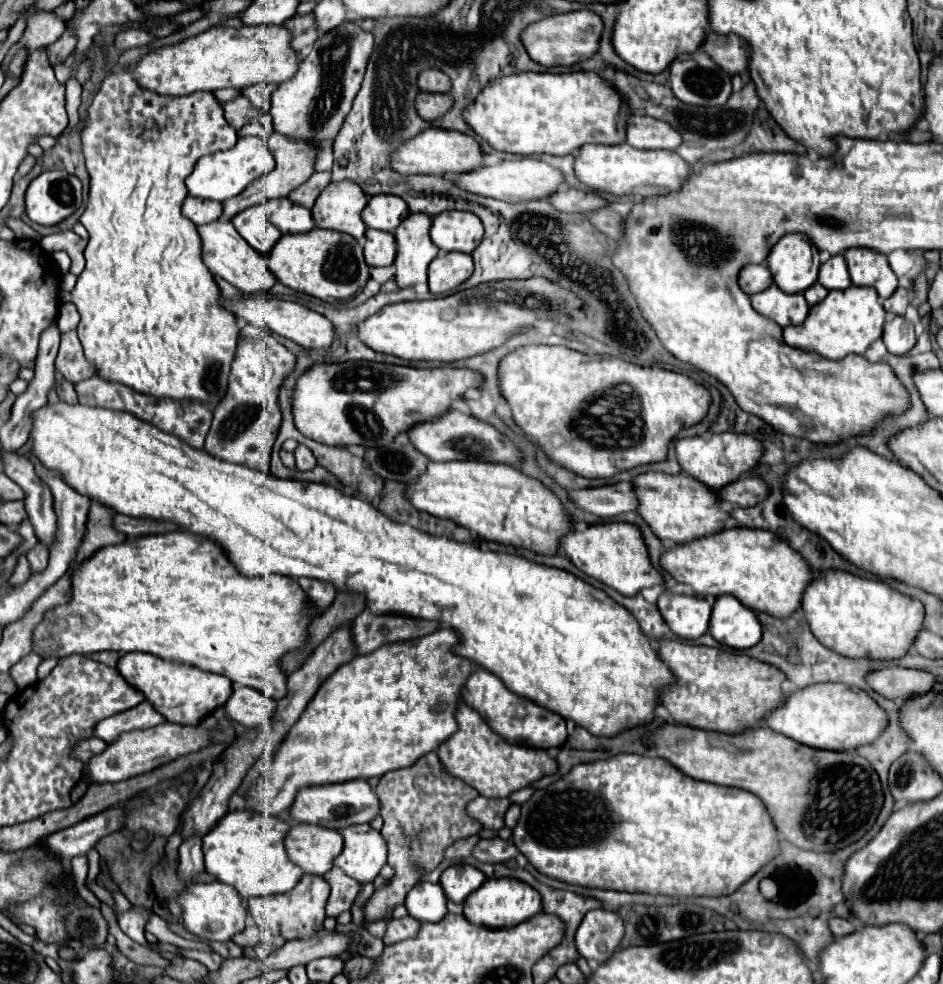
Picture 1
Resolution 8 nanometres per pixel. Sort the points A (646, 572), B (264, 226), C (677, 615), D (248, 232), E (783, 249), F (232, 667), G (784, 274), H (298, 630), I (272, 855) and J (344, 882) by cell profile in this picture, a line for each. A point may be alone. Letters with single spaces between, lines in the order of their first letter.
A
B D
C
E G
F H
I
J

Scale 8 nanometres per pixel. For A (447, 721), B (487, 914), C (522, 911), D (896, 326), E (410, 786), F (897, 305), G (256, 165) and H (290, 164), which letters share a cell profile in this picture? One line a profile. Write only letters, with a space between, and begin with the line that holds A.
A
B C
D
E
F
G
H

